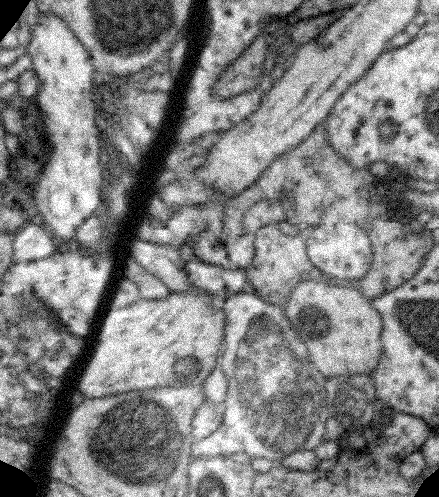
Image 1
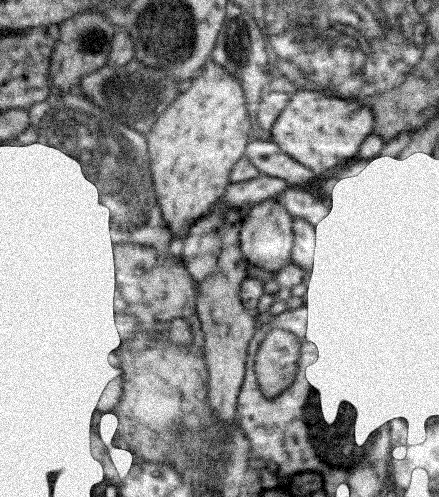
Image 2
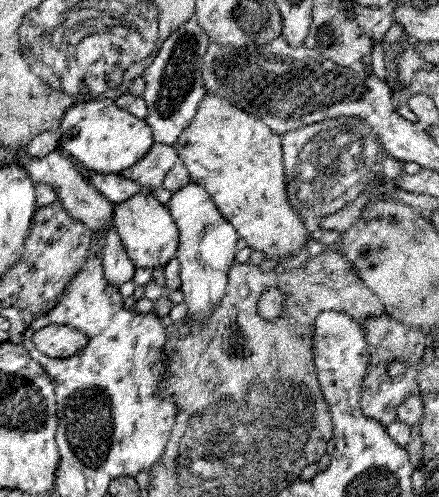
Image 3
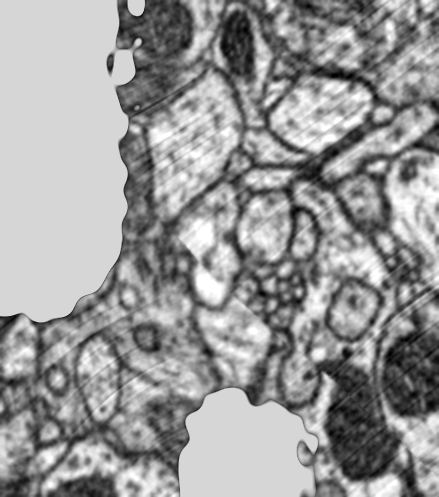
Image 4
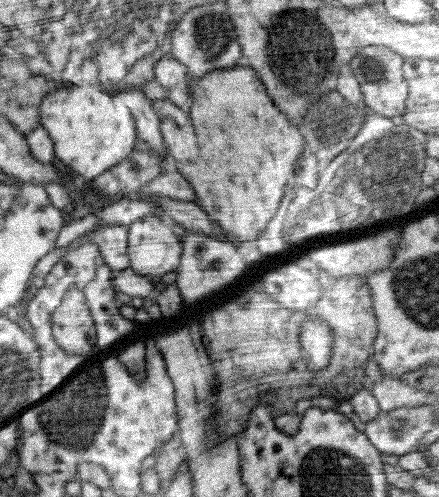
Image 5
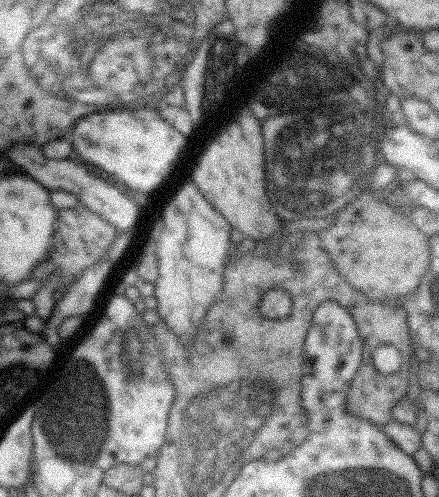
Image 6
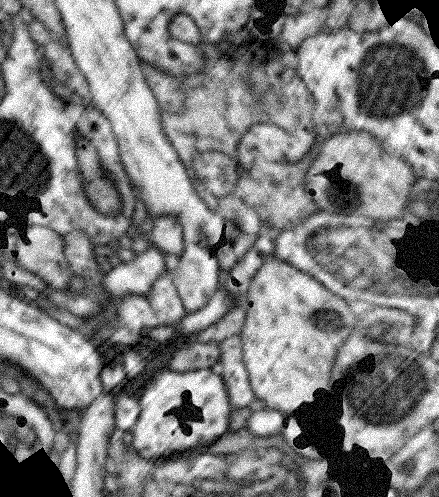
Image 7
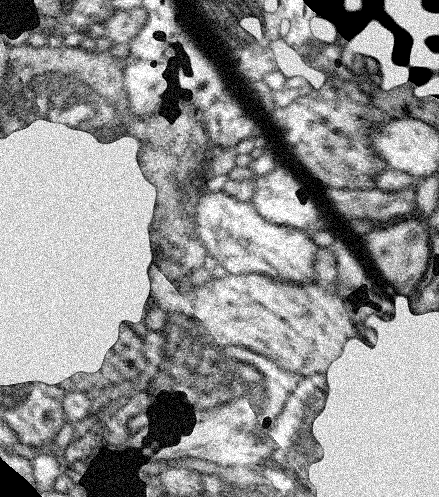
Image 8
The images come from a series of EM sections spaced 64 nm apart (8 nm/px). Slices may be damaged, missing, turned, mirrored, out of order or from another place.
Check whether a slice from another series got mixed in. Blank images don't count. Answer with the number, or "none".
none

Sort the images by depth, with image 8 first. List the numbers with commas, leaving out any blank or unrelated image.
8, 3, 6, 4, 2, 5, 7, 1

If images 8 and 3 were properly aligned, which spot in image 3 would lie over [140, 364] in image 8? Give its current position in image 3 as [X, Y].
[371, 211]

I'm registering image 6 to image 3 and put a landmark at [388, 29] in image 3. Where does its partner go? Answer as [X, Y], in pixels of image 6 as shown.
[382, 17]

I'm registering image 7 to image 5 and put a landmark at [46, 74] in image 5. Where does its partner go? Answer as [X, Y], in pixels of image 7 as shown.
[150, 471]

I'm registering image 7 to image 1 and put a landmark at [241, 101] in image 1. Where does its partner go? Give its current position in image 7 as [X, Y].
[100, 138]

